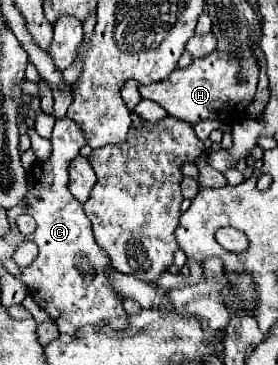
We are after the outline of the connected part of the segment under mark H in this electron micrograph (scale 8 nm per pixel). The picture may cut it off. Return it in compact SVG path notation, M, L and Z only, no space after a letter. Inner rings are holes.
M212 51L204 59L194 59L186 69L172 71L164 81L152 83L152 85L140 85L140 95L144 99L156 101L162 105L168 115L182 119L190 125L198 123L200 119L220 119L224 123L236 123L246 117L246 107L252 103L252 97L256 93L258 85L258 67L254 59L244 59L242 65L238 61L228 59L228 55L220 51ZM244 75L246 79L240 83L236 77Z

